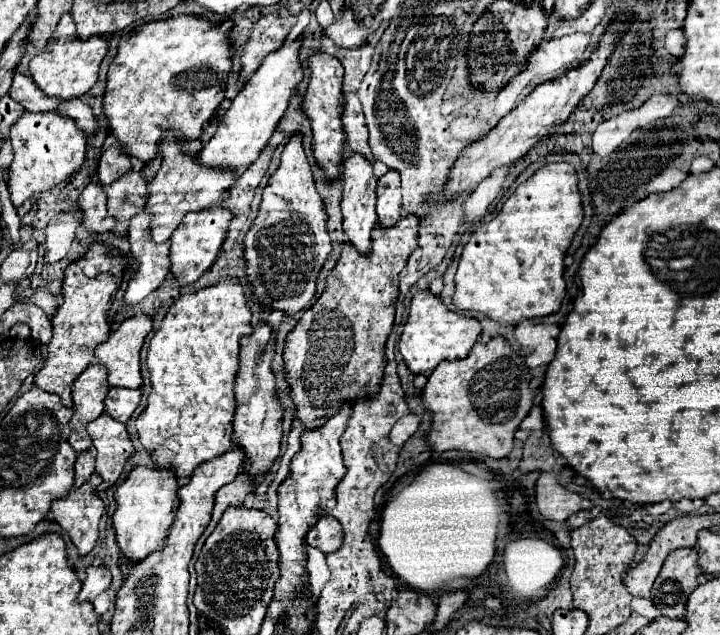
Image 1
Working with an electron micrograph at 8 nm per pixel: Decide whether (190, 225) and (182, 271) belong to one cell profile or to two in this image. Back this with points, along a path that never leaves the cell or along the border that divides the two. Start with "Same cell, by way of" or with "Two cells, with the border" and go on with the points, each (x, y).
Same cell, by way of (189, 256)

